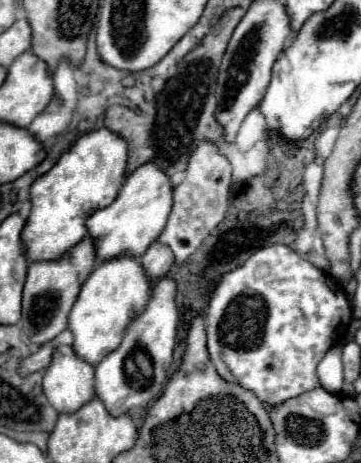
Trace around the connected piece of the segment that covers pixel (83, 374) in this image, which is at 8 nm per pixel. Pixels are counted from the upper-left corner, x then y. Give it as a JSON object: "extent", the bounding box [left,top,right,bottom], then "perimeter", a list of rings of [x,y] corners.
{"extent":[43,345,95,413],"perimeter":[[[57,345],[43,377],[43,391],[49,403],[59,413],[73,413],[85,405],[95,393],[93,369],[73,347]]]}

